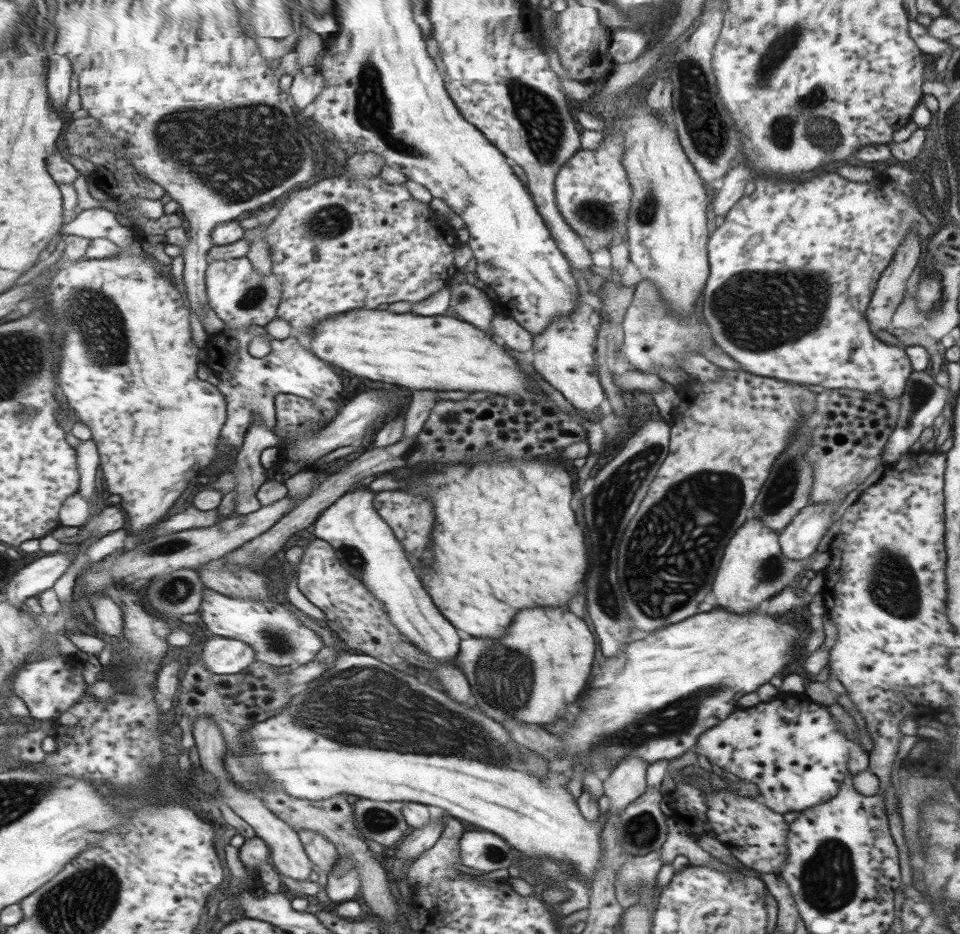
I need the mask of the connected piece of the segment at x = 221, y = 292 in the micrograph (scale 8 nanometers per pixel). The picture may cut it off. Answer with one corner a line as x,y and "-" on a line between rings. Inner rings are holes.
248,256
230,260
214,260
207,272
210,304
222,320
236,329
268,326
279,316
284,299
284,286
276,274
262,276

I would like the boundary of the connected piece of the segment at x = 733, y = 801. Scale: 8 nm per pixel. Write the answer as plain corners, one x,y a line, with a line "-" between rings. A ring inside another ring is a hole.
708,789
704,793
708,794
707,818
718,835
717,839
731,850
731,855
751,869
779,874
789,855
789,826
784,821
784,815
770,812
770,808
758,802
760,799
742,796
730,789

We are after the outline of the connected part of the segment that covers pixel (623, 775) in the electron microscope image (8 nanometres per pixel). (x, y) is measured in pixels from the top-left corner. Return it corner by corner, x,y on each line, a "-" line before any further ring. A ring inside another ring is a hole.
626,758
619,762
609,776
603,776
603,790
610,798
608,815
621,814
626,806
645,793
648,766
640,758

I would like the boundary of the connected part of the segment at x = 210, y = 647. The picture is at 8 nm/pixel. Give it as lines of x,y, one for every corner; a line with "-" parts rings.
214,634
204,645
200,661
216,674
240,674
258,662
255,647
240,639

